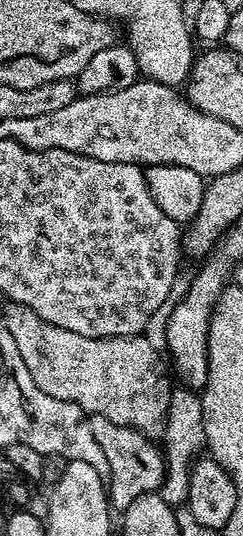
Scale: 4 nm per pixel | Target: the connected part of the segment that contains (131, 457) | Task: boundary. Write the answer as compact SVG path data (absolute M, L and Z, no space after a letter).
M91 416L93 438L97 438L97 446L101 446L105 454L105 462L109 462L109 470L105 477L107 498L115 510L124 510L141 494L158 493L164 477L164 453L154 448L148 437L142 436L136 428L117 426L104 416Z

